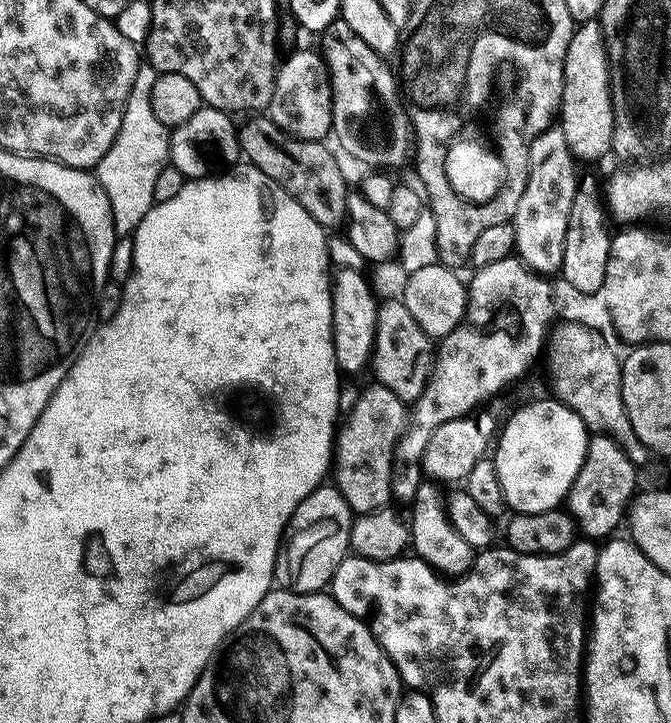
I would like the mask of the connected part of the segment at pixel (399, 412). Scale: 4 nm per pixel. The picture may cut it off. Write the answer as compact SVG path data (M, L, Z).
M372 382L369 388L361 387L349 408L352 409L349 410L348 417L345 420L343 417L334 437L334 486L340 491L353 513L373 512L379 508L389 507L392 500L392 455L409 423L409 409L398 398L398 394L394 394L394 390L382 386L379 382Z

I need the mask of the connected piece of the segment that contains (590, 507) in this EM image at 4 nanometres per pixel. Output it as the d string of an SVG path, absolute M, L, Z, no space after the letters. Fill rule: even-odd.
M596 434L589 439L586 458L582 462L582 470L578 470L578 474L574 478L574 482L570 486L566 497L566 510L576 520L577 529L585 537L611 537L615 533L612 531L619 524L623 525L625 523L626 513L629 511L630 505L638 492L638 487L636 488L636 474L638 474L638 468L630 462L630 458L623 452L623 446L612 439L610 435Z

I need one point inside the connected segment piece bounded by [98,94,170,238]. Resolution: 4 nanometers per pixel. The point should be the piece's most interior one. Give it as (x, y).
(132, 168)

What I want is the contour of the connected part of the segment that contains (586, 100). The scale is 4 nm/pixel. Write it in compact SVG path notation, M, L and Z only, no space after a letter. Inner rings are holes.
M593 18L575 25L564 59L563 80L564 85L560 88L560 124L558 128L564 134L568 151L577 157L604 155L607 157L612 147L614 110L612 109L612 82L608 78L608 52L604 49L604 32L600 29L599 19Z

